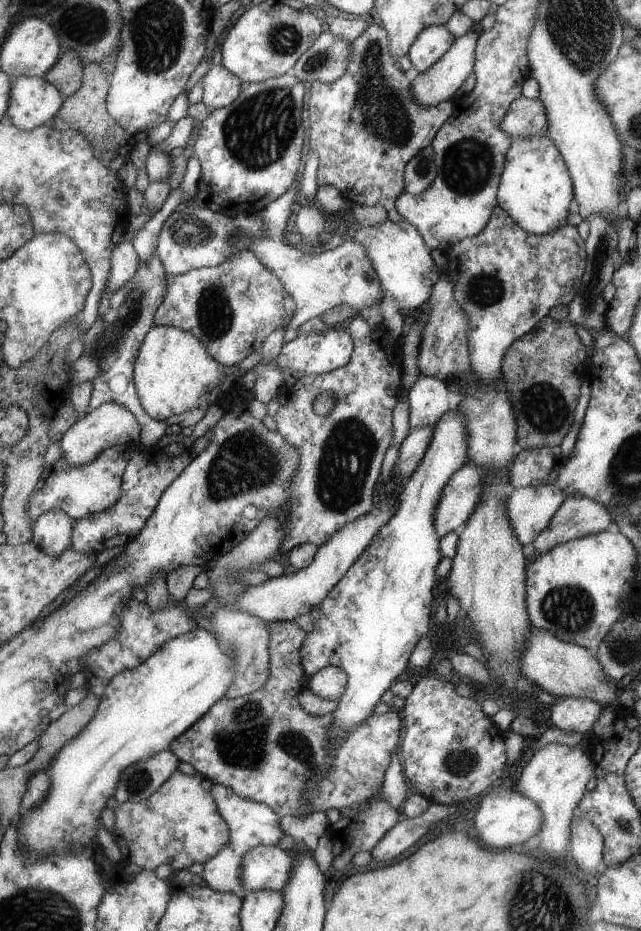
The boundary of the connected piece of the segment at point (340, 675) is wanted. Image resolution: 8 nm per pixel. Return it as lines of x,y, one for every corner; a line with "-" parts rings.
328,666
310,677
306,688
322,700
339,700
345,694
349,676
341,667

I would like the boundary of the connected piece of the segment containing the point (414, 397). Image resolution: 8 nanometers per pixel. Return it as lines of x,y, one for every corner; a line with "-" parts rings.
416,377
408,395
410,428
422,428
437,424
450,410
448,383
433,377

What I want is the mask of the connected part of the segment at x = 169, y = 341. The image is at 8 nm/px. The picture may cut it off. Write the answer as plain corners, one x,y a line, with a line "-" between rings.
157,324
142,342
133,379
141,406
150,418
158,421
166,421
194,408
208,409
214,404
226,406
242,382
238,368
219,363
196,335
177,327

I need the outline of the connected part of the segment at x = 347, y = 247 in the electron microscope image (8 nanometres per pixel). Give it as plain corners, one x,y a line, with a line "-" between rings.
266,238
252,240
248,250
278,276
296,303
296,310
284,328
284,343
294,340
305,329
307,322
321,318
334,306
350,306
356,310
356,315
360,315
365,307
380,306
386,300
387,295
366,248
353,238
346,239
345,243
328,252
311,252
303,246
292,246
284,239
275,241

